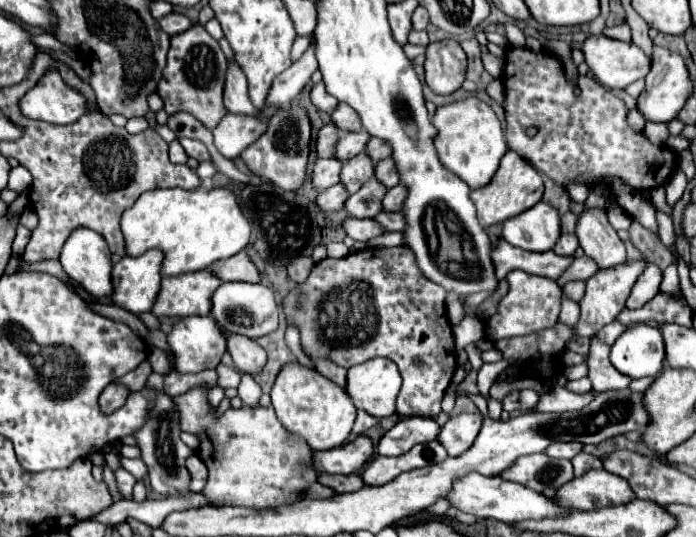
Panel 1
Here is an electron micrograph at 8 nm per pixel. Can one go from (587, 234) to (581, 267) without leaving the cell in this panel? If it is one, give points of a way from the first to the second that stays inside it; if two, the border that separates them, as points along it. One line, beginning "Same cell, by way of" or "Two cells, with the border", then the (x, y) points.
Two cells, with the border (585, 255), (588, 258), (591, 258), (598, 265), (599, 271)

